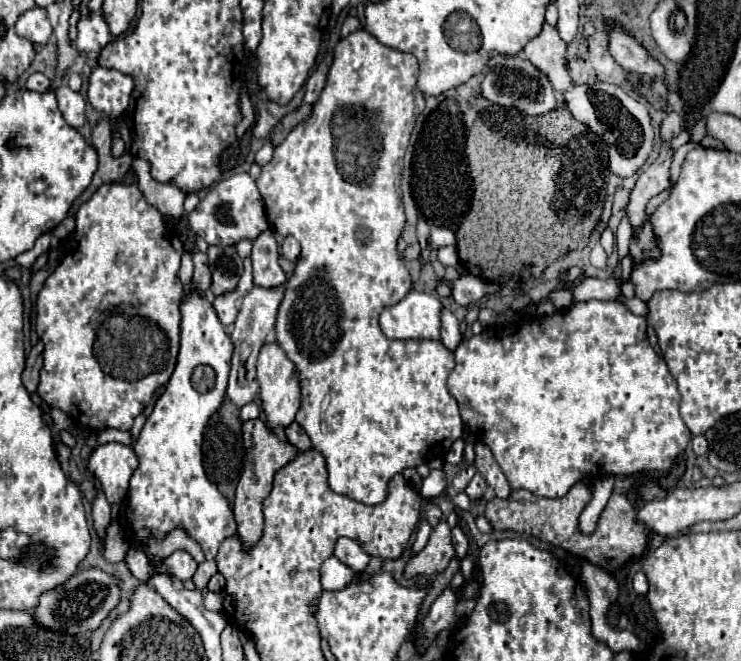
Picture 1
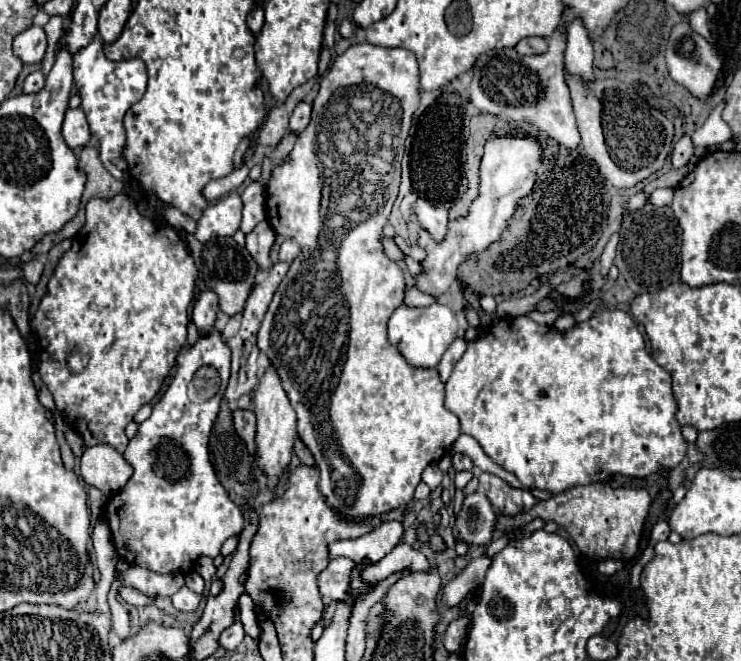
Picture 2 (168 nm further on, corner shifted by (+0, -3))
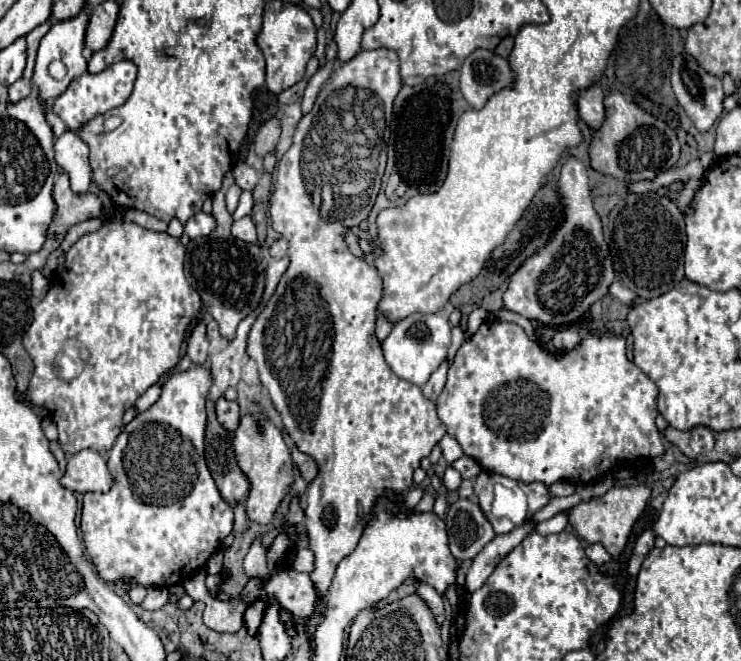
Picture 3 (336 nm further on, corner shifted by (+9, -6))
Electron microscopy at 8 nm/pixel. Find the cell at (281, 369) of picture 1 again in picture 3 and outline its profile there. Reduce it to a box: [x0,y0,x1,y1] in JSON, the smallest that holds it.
[233,414,293,526]

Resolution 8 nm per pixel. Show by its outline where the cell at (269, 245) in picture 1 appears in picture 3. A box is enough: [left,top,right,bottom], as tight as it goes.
[233,216,257,242]

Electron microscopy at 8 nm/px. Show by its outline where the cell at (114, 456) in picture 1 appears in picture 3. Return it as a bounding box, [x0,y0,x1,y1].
[61,450,113,492]

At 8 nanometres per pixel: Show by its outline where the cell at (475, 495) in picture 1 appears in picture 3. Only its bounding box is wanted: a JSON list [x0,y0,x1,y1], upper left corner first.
[445,498,495,560]

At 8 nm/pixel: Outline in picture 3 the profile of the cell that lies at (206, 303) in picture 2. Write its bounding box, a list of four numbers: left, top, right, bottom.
[187,322,209,366]

